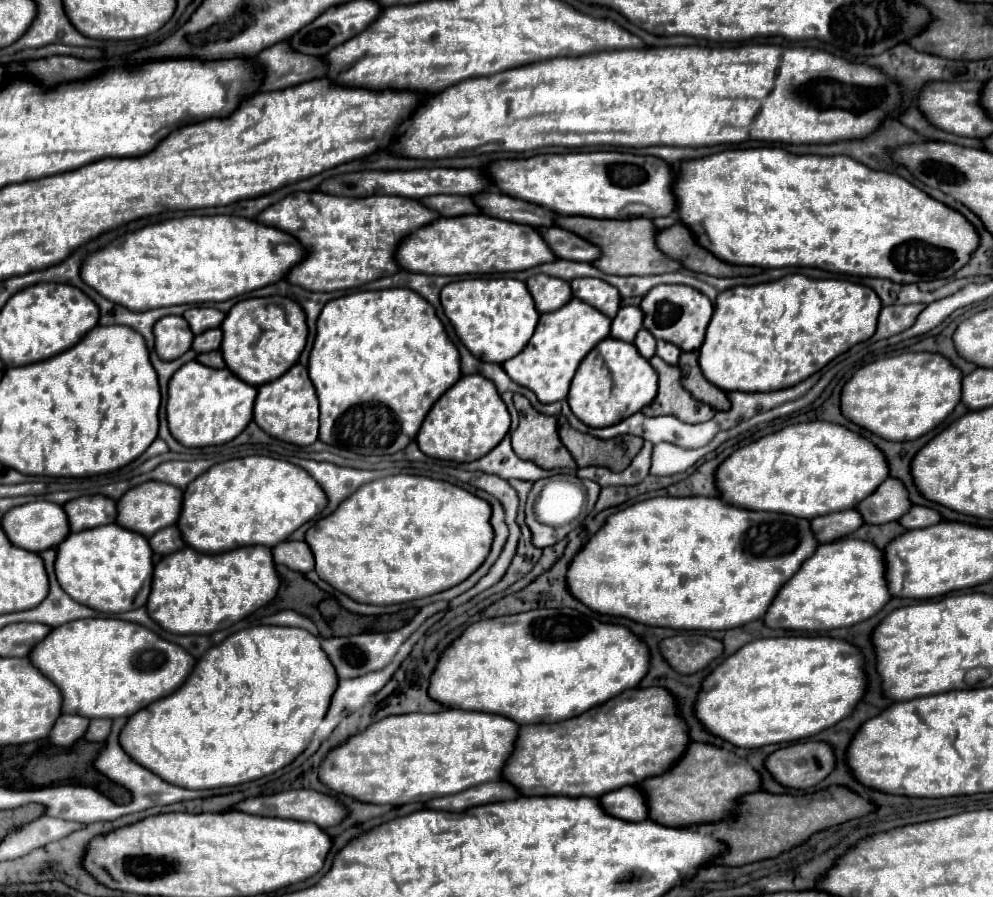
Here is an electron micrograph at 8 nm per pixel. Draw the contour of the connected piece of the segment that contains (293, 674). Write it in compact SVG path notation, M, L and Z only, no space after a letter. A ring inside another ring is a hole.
M253 626L253 628L245 628L245 630L239 630L239 632L231 634L221 644L211 646L197 660L191 676L187 678L187 684L183 684L183 688L179 688L179 692L167 696L167 700L157 700L155 704L149 704L147 708L143 708L143 712L137 712L135 716L131 716L129 722L123 728L121 744L123 744L125 752L129 752L131 758L137 764L143 764L145 768L151 768L151 772L155 772L157 776L163 776L163 780L171 780L173 784L179 784L181 788L205 790L205 788L237 786L237 784L259 780L259 778L263 778L267 774L273 774L273 772L285 768L287 764L291 764L299 754L303 754L305 748L309 746L311 736L315 734L317 726L323 722L337 686L339 686L339 676L335 672L335 666L331 664L329 656L323 652L323 648L319 644L319 638L313 636L311 632L307 632L303 628L285 628L285 626Z

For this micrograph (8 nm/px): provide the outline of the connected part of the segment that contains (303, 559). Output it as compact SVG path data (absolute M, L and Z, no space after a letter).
M283 542L273 548L273 558L277 564L285 564L297 572L311 572L315 568L315 556L307 542Z

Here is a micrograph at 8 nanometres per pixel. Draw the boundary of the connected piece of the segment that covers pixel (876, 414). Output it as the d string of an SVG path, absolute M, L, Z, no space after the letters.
M905 352L859 368L841 394L843 414L885 440L917 440L939 424L961 402L963 372L935 352Z

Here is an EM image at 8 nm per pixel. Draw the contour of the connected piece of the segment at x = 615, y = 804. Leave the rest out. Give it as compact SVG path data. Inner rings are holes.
M619 788L615 792L607 792L601 798L601 806L615 818L639 822L647 818L647 796L643 796L641 788Z

